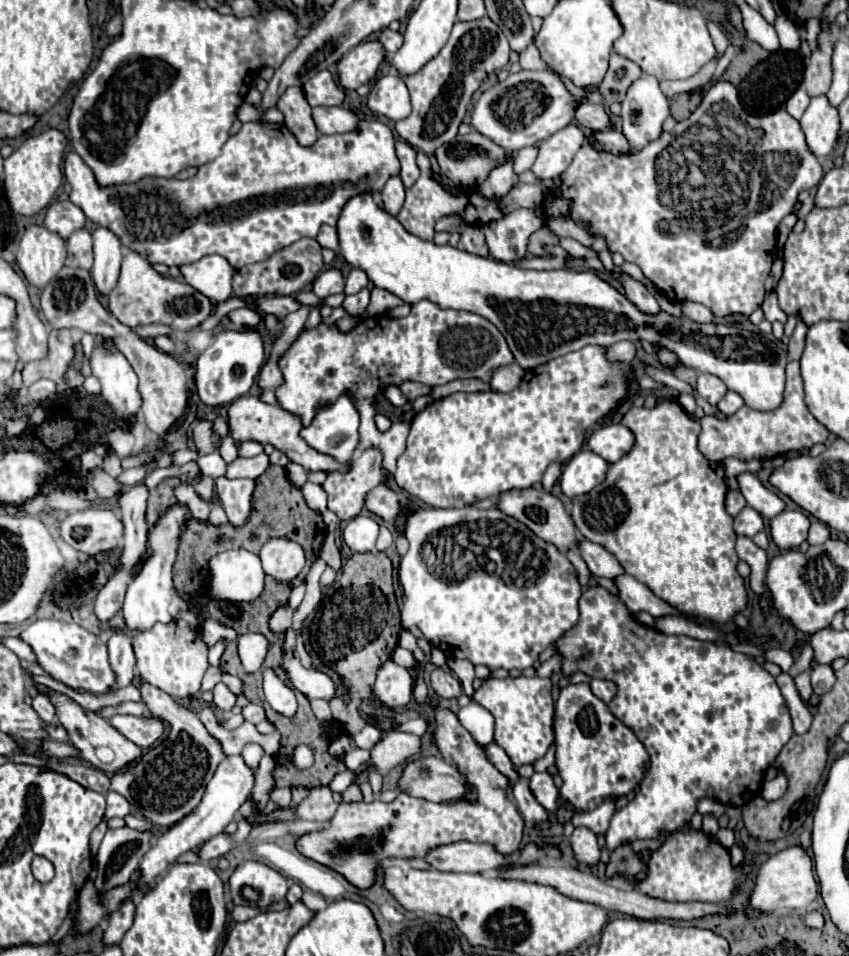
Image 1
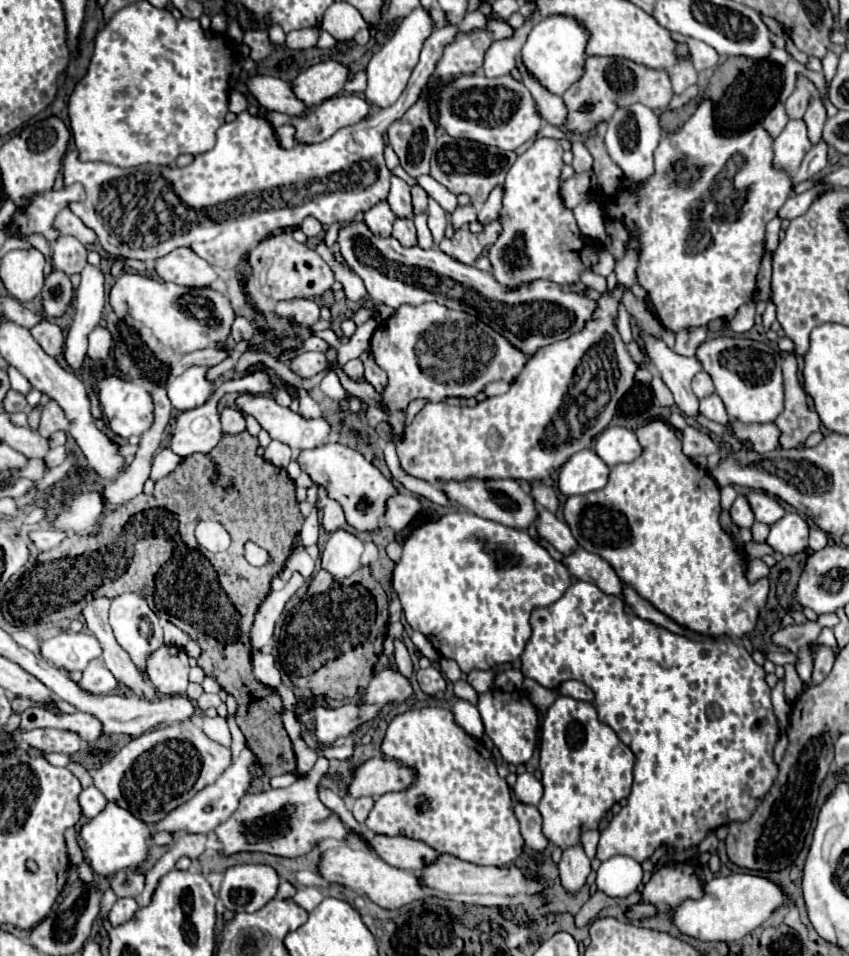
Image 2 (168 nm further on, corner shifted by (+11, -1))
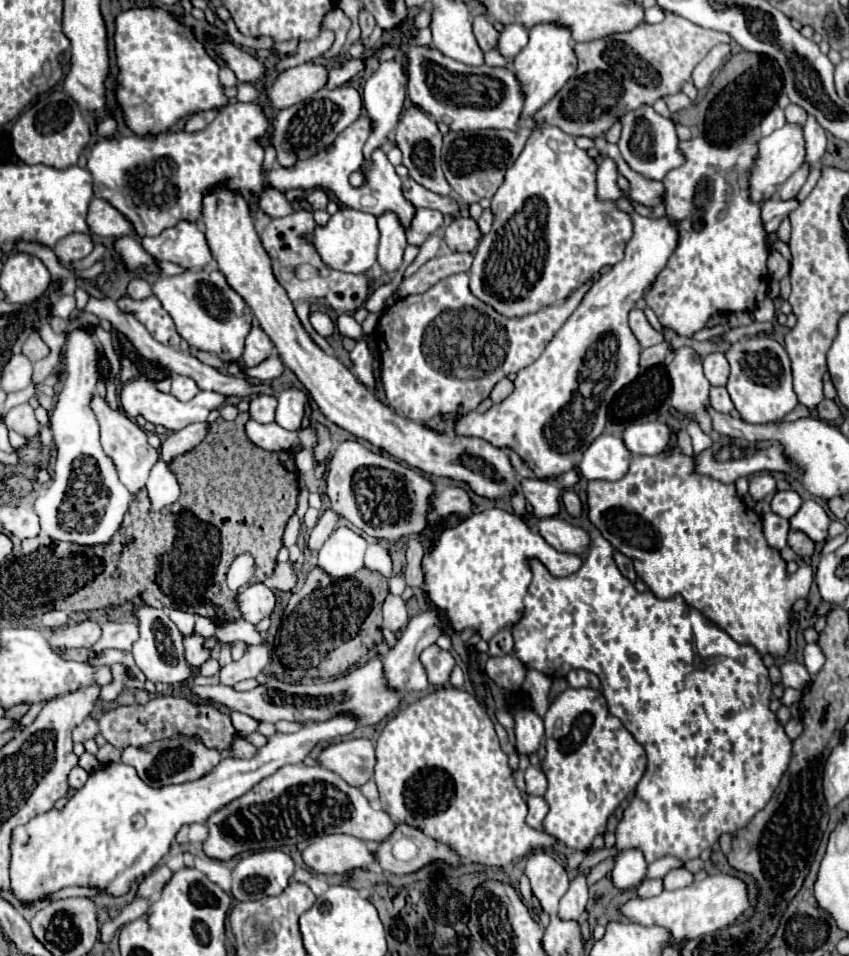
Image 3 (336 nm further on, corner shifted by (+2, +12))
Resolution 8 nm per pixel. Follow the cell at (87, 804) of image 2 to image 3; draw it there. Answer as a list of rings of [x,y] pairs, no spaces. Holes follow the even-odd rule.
[[[74,767],[72,773],[70,773],[70,785],[72,785],[72,789],[82,789],[86,781],[88,781],[88,773],[82,767]]]

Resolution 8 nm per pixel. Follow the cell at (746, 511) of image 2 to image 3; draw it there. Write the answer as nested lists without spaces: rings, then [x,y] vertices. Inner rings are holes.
[[[754,475],[750,477],[750,497],[762,501],[766,495],[776,491],[776,481],[772,475]]]

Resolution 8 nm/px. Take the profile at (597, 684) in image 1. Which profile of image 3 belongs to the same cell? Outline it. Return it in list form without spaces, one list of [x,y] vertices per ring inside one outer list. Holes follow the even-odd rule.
[[[578,669],[578,671],[570,671],[566,675],[570,687],[590,687],[590,689],[600,689],[600,681],[594,673],[590,671],[584,671],[584,669]]]

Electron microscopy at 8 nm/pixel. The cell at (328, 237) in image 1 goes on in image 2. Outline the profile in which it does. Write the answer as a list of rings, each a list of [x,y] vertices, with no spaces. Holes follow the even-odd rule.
[[[305,218],[305,222],[301,222],[301,226],[299,226],[299,228],[303,230],[303,234],[305,234],[305,236],[315,236],[315,238],[323,232],[321,222],[317,222],[317,218]]]

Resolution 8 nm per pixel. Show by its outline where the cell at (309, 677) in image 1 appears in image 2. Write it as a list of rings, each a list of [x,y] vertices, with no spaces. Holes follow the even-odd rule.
[[[255,654],[253,656],[253,674],[259,682],[263,682],[269,688],[275,688],[281,684],[281,672],[277,668],[277,662],[271,654]]]

